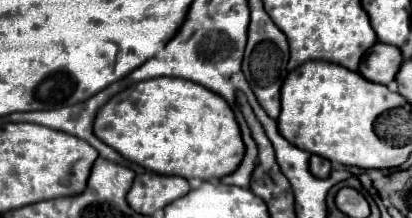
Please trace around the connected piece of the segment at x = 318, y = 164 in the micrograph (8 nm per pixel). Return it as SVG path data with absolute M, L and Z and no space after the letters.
M311 156L311 160L309 160L309 170L311 170L311 174L317 176L317 178L327 178L329 172L331 172L331 162L327 162L327 160L321 158L321 156Z

